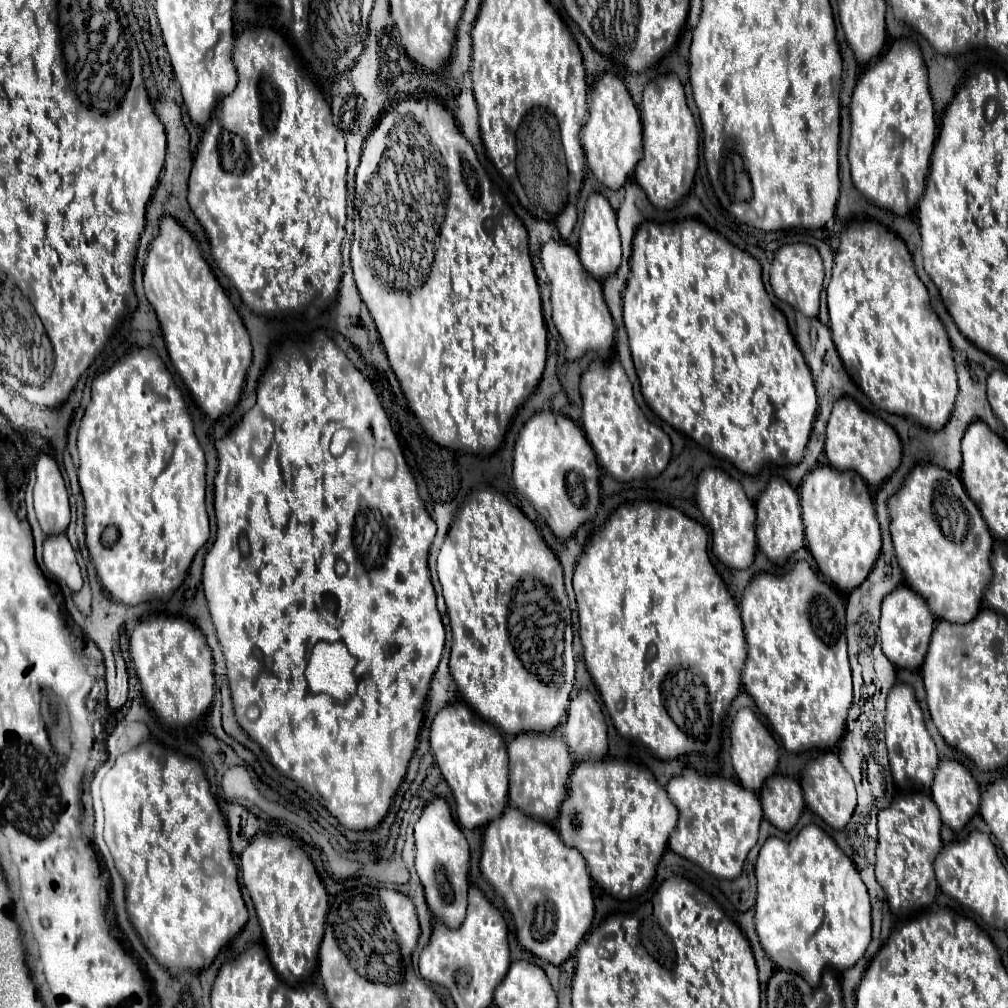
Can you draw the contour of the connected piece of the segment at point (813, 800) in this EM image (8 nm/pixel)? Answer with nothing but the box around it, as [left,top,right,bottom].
[800,753,856,829]

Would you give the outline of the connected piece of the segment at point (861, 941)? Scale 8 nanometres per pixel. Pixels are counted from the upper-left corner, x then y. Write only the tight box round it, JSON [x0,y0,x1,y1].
[756,825,872,987]

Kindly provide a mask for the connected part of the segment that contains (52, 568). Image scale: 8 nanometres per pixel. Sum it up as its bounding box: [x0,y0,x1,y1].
[44,533,82,593]

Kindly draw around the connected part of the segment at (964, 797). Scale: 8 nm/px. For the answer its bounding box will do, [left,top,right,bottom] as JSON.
[932,759,980,831]

